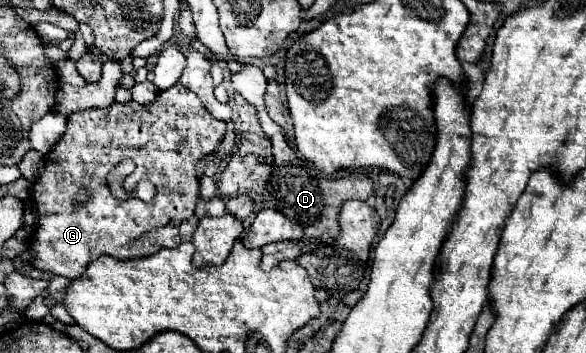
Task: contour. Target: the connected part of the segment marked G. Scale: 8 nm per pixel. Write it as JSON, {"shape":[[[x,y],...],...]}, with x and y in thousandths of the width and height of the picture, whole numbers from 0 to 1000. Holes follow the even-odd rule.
{"shape":[[[311,238],[294,244],[266,272],[263,289],[242,300],[232,289],[222,295],[191,295],[174,312],[140,312],[126,317],[116,340],[116,363],[109,391],[75,442],[75,487],[68,516],[58,516],[55,561],[65,595],[61,652],[51,674],[51,708],[58,714],[55,754],[65,765],[89,771],[96,782],[109,782],[116,793],[133,793],[154,742],[167,725],[195,725],[205,737],[222,731],[249,731],[266,720],[273,703],[300,703],[311,680],[304,669],[304,646],[314,623],[331,612],[331,584],[338,572],[338,499],[331,487],[331,459],[369,425],[375,397],[382,391],[386,351],[369,340],[341,289],[341,278],[314,249]],[[208,453],[229,453],[232,482],[212,504],[212,538],[225,544],[242,504],[253,504],[266,521],[266,561],[259,572],[242,572],[232,561],[198,567],[188,550],[181,521],[181,499],[195,482]],[[137,533],[150,533],[157,544],[154,567],[140,589],[126,589],[123,567]]]}

